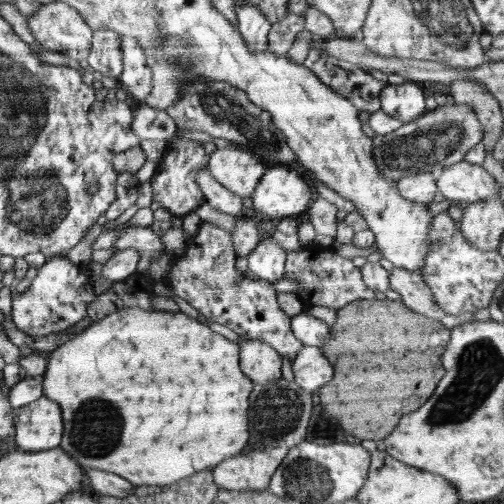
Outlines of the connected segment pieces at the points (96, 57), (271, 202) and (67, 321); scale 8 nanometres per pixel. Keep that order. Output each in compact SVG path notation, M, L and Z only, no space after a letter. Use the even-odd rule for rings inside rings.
M98 29L93 33L93 46L87 59L90 68L98 70L103 76L120 76L123 67L120 36L120 33L110 29Z
M282 166L262 174L254 189L252 208L273 221L301 216L316 198L310 181L306 181L300 172Z
M66 254L48 258L38 269L25 292L13 294L11 318L18 329L30 337L46 337L65 331L87 316L88 305L96 300L94 280L84 274L84 267L74 264Z

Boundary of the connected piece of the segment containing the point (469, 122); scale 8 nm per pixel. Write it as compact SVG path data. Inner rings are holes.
M451 101L403 123L390 134L375 134L372 138L374 150L371 152L382 177L398 180L418 173L437 172L444 165L464 161L466 152L482 142L484 134L482 123L472 107L468 103Z

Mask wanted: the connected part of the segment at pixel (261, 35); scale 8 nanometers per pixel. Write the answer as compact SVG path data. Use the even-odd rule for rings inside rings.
M238 4L235 6L238 28L250 53L264 53L269 50L269 30L271 24L258 10L258 6Z

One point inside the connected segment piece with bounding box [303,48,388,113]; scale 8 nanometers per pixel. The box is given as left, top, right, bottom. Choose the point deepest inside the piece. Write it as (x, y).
(349, 80)

